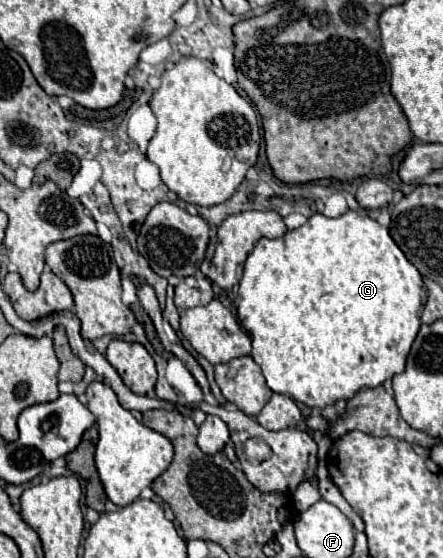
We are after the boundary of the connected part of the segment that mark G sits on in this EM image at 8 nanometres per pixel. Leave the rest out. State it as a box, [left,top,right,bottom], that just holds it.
[233,210,427,408]

